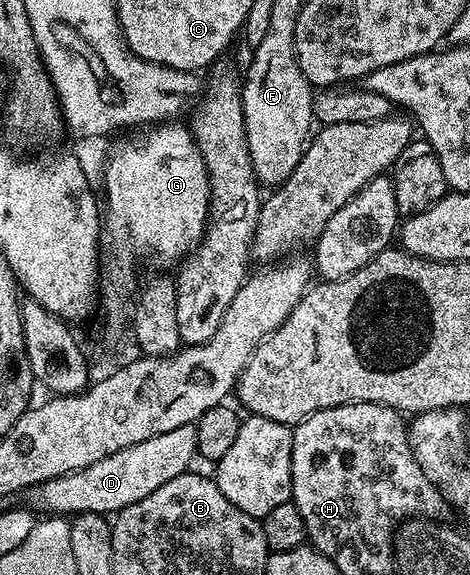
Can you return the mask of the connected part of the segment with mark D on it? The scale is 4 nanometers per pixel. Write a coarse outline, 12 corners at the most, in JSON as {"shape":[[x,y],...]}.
{"shape":[[181,425],[26,487],[57,516],[115,514],[186,473],[196,425]]}

